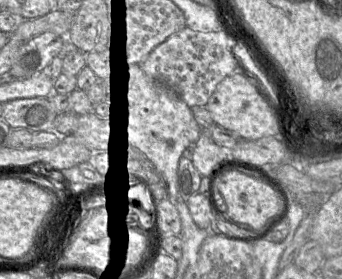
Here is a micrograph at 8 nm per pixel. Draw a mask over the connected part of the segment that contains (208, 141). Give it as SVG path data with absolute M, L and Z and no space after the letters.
M206 106L195 108L193 113L202 132L191 148L191 161L204 177L221 160L231 158L231 148L243 139L214 124Z

